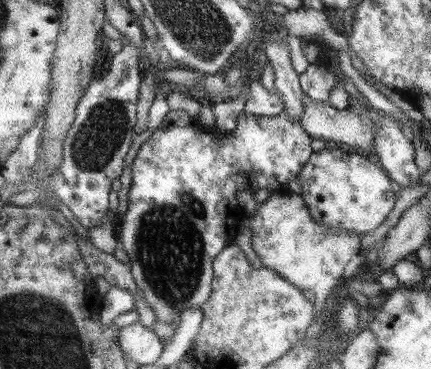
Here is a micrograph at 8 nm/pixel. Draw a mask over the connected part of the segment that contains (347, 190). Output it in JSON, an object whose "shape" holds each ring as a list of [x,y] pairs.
{"shape":[[[323,149],[304,165],[299,173],[301,199],[307,203],[313,221],[333,229],[344,229],[365,235],[379,227],[395,205],[391,179],[383,169],[353,153],[345,155],[338,149]]]}

